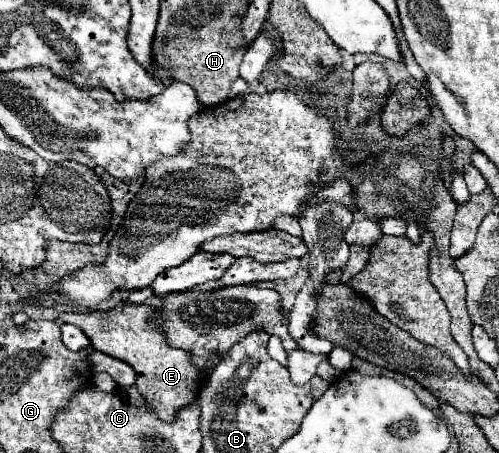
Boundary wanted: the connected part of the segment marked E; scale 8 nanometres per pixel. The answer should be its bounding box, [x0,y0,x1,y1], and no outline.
[58,304,206,422]

